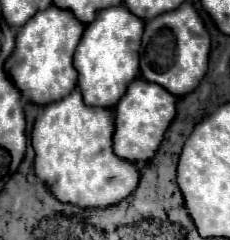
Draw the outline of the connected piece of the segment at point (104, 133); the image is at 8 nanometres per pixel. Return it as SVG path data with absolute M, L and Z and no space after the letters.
M73 90L59 102L47 104L41 116L35 120L31 130L31 146L37 154L33 162L35 176L53 192L59 202L73 204L79 208L107 208L125 200L139 184L139 170L135 164L117 158L111 150L113 136L113 114L107 108L89 108L83 104L81 92Z

